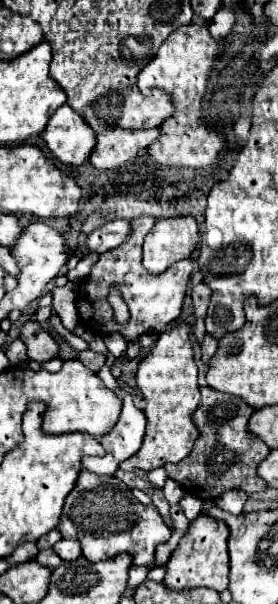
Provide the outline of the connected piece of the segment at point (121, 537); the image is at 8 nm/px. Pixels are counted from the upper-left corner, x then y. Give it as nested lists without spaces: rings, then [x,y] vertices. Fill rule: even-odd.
[[[87,470],[79,474],[77,486],[65,500],[59,530],[63,538],[77,538],[81,542],[83,556],[89,562],[131,554],[135,566],[153,564],[155,548],[171,538],[171,530],[153,504],[143,506],[119,478],[97,476]]]

